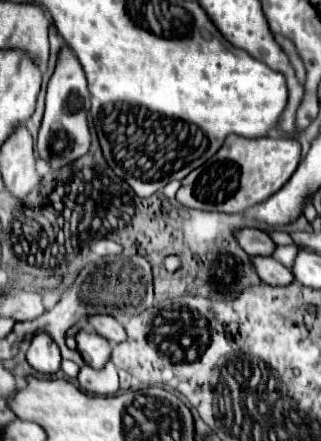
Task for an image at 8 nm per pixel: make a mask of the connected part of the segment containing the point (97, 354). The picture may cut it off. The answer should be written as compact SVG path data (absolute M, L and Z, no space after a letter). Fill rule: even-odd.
M78 331L76 349L82 355L82 359L94 369L102 369L104 363L110 359L110 343L104 337L100 337L98 333Z

